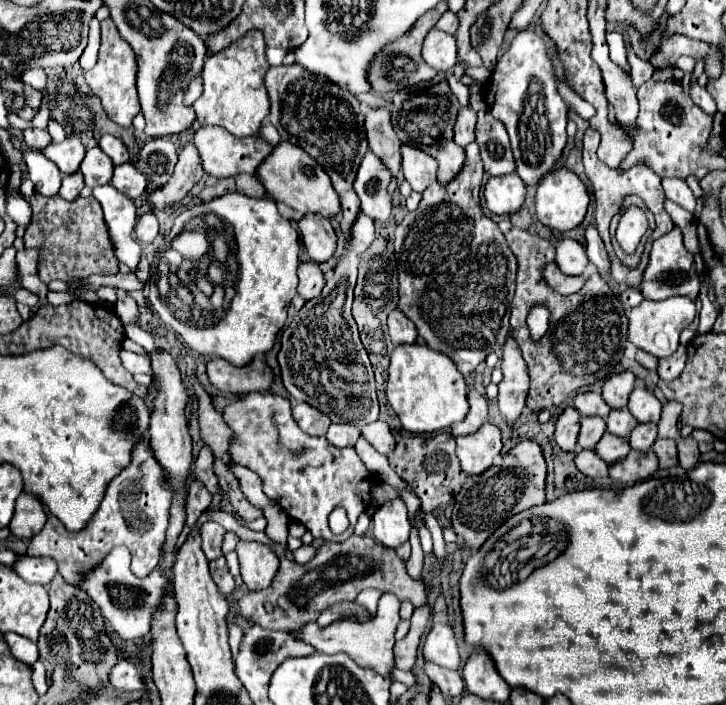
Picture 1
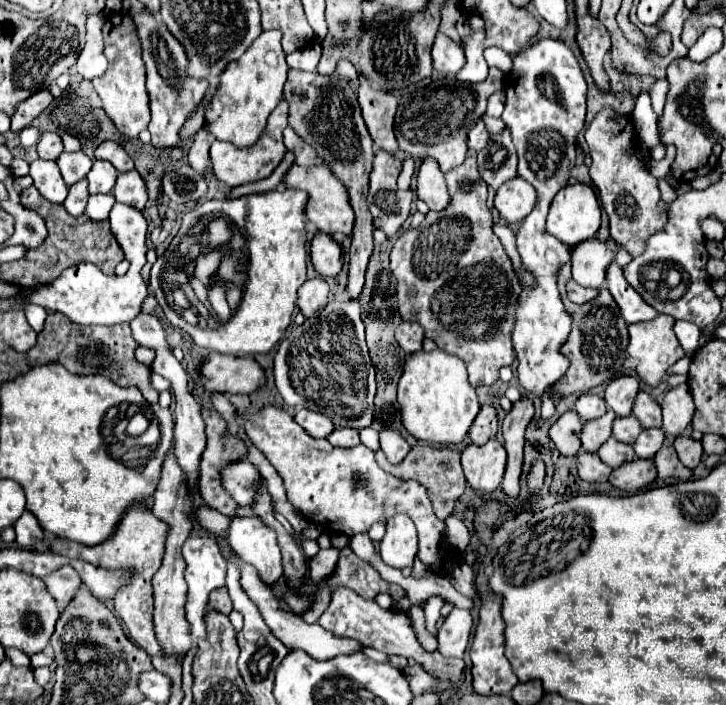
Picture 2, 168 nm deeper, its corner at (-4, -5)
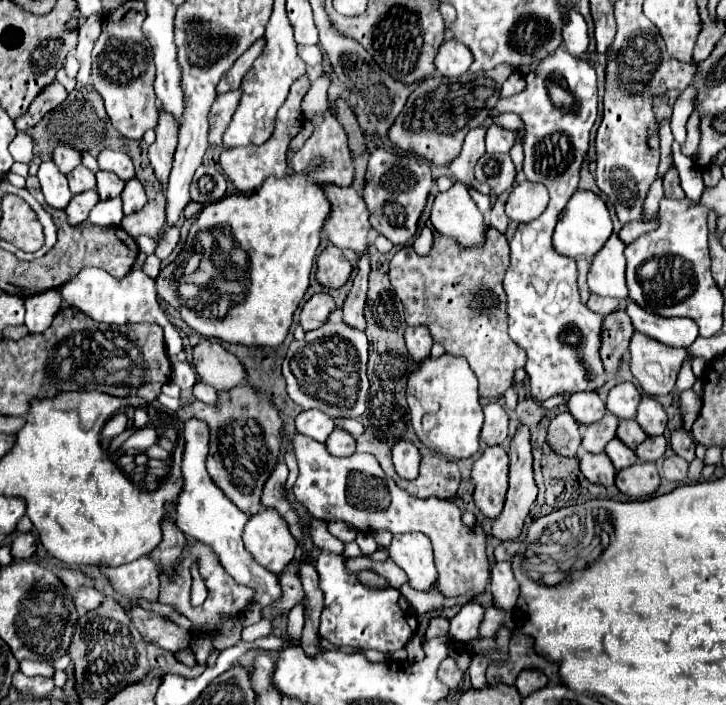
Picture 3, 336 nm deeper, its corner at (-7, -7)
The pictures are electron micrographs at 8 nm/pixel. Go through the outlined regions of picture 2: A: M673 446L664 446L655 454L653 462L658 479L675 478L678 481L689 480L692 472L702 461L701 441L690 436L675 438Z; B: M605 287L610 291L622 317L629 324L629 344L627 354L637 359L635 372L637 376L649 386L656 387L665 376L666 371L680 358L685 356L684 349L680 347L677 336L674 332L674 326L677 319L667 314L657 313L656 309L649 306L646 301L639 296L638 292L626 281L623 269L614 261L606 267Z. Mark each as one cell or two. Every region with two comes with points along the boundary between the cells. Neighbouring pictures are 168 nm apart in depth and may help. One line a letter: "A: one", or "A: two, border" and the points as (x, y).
A: two, border (673, 446), (679, 461), (692, 470)
B: two, border (657, 313), (651, 319), (632, 322), (629, 325)

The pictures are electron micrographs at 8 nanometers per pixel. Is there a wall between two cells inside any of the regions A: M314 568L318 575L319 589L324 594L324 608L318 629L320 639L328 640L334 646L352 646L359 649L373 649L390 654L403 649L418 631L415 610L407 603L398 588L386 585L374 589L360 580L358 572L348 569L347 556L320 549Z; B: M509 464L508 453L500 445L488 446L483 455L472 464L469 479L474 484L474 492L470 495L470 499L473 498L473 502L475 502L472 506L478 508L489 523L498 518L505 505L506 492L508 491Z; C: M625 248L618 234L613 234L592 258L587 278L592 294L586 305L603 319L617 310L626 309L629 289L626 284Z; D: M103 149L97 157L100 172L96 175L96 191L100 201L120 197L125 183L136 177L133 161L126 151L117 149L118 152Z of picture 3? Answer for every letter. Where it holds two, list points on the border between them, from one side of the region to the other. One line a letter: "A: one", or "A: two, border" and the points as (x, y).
A: one
B: one
C: two, border (592, 293), (613, 297), (624, 302)
D: two, border (100, 170), (113, 171), (125, 181)

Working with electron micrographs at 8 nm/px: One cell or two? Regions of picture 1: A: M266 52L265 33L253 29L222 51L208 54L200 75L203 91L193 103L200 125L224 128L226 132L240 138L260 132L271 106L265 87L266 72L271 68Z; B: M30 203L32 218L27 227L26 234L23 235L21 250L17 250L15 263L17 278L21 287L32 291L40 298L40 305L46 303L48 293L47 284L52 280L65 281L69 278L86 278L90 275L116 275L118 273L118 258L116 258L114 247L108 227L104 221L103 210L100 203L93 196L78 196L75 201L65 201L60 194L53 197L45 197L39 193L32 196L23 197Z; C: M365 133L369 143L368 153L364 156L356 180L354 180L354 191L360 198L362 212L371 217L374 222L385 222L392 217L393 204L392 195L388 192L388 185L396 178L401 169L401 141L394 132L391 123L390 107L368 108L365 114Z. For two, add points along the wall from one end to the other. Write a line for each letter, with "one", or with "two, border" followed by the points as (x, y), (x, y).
A: one
B: two, border (23, 246), (32, 247), (38, 253), (37, 276), (46, 284)
C: two, border (369, 150), (381, 160), (393, 177)

